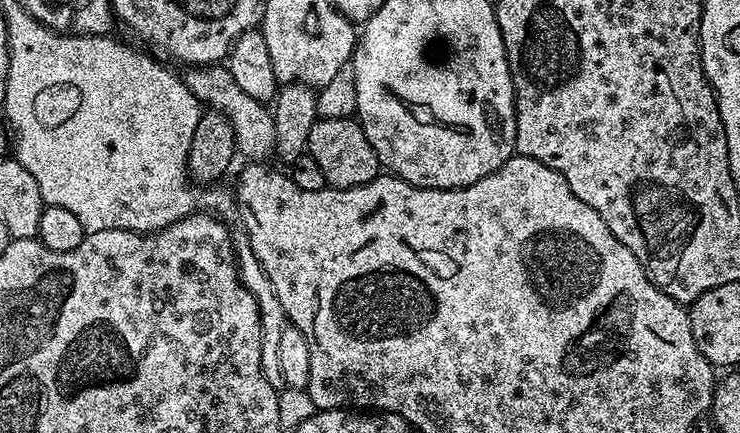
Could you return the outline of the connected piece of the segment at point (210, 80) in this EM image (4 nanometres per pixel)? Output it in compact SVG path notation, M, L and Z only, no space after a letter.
M220 64L207 66L192 66L183 73L184 85L194 94L194 98L200 100L201 105L207 106L211 111L220 112L228 117L228 121L234 126L234 138L236 139L236 151L248 162L264 162L271 157L276 150L275 142L275 118L273 109L265 101L250 98L238 87L238 82L228 72L227 67Z

